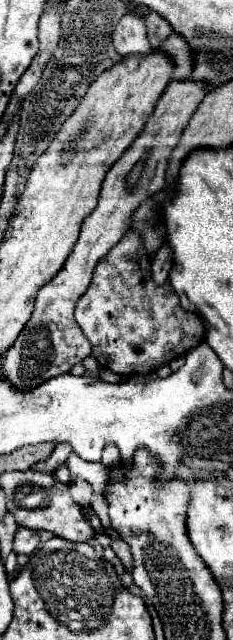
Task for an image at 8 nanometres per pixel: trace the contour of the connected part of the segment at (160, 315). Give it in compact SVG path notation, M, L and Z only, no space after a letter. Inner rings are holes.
M127 231L97 263L91 285L77 301L75 321L93 345L91 357L119 375L149 375L205 339L203 321L179 305L179 297L167 283L161 287L153 283L151 261L133 231Z

